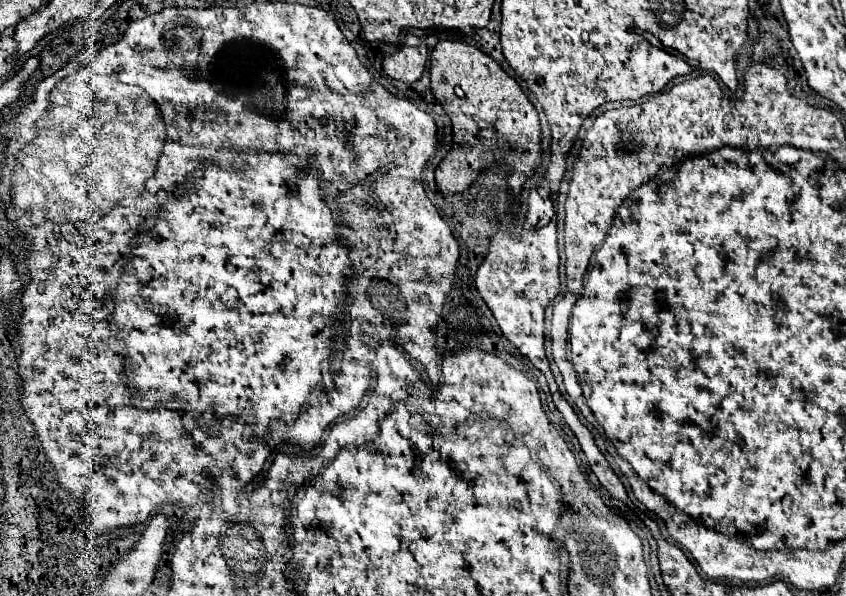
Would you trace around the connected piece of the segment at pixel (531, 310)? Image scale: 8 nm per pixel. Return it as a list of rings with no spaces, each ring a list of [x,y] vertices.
[[[531,190],[529,194],[529,206],[527,206],[527,222],[523,224],[523,232],[519,240],[513,240],[507,236],[507,232],[499,230],[493,238],[491,238],[491,246],[489,252],[483,260],[483,264],[477,270],[475,276],[475,284],[477,290],[481,294],[481,298],[485,300],[485,304],[489,306],[489,310],[493,312],[503,336],[525,356],[531,360],[531,364],[535,368],[539,368],[549,384],[551,396],[553,396],[553,404],[557,406],[557,410],[563,414],[565,422],[569,424],[569,428],[573,430],[573,434],[577,436],[587,462],[593,470],[593,474],[599,478],[599,482],[607,488],[607,492],[621,500],[627,502],[627,492],[625,486],[621,484],[621,480],[617,478],[617,474],[611,470],[609,462],[605,460],[605,456],[599,452],[593,434],[581,424],[579,416],[575,414],[575,410],[569,406],[569,402],[561,396],[555,378],[551,374],[549,362],[545,358],[545,308],[547,304],[559,294],[561,290],[561,280],[559,280],[559,252],[557,252],[557,227],[556,220],[553,218],[545,228],[539,228],[537,222],[543,214],[543,206],[545,200],[541,198],[541,194],[537,190]]]

